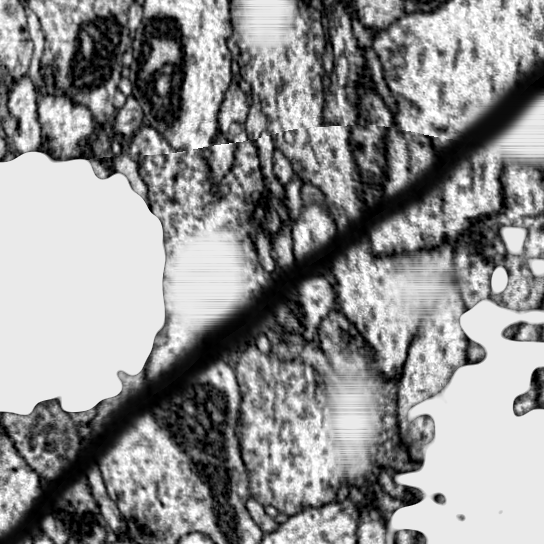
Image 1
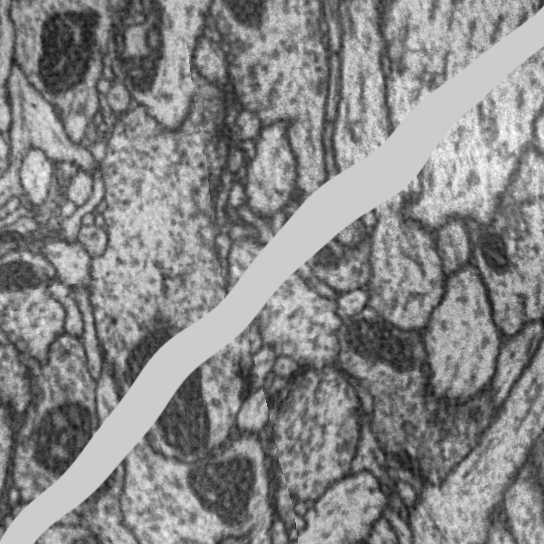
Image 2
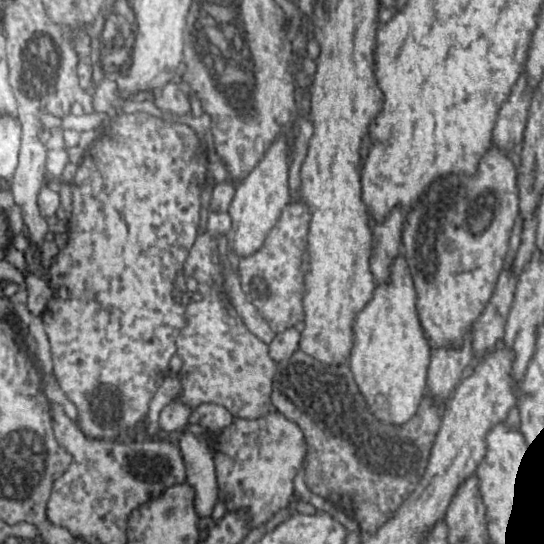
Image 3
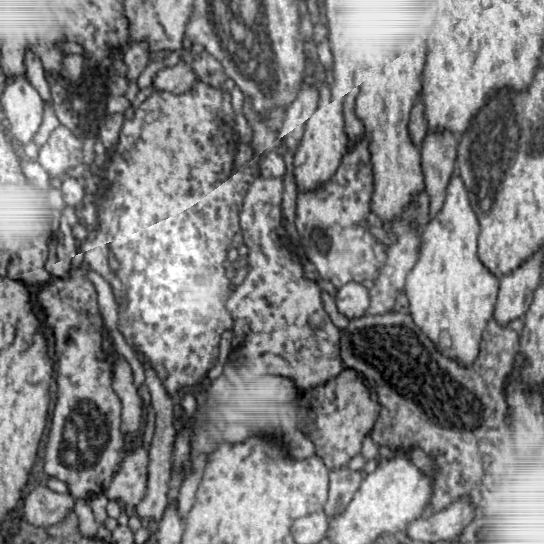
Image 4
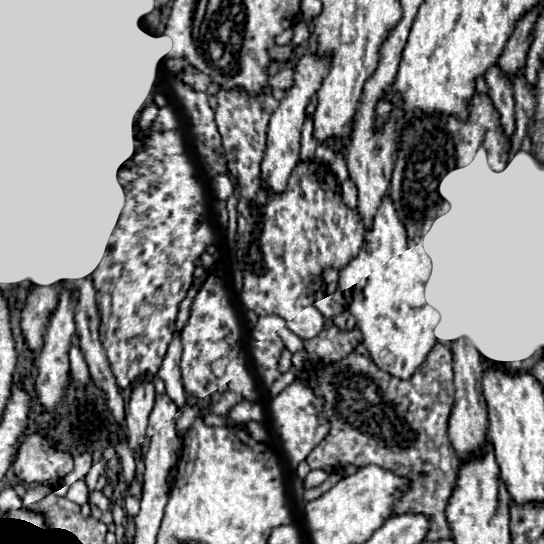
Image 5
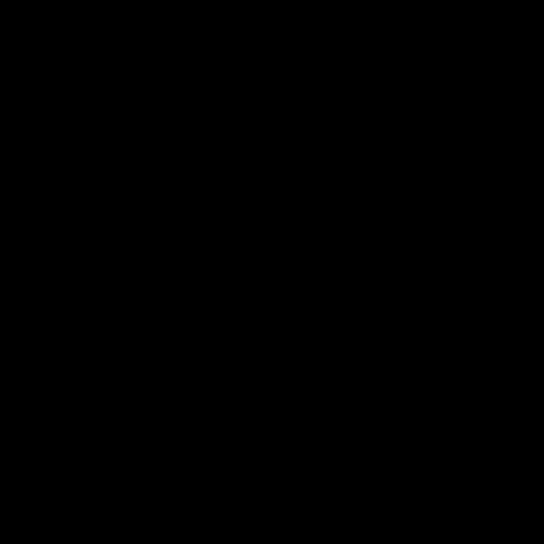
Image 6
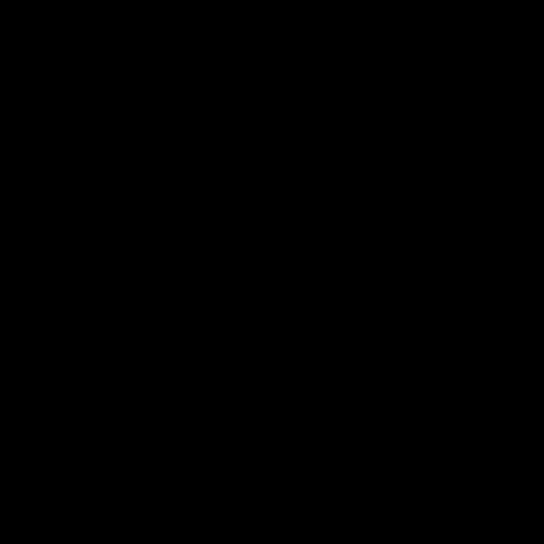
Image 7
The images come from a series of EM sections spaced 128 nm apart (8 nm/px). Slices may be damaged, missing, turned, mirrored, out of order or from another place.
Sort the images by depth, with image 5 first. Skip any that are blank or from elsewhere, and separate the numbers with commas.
5, 4, 3, 2, 1

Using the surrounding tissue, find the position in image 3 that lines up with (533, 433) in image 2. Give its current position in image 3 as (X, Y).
(467, 479)

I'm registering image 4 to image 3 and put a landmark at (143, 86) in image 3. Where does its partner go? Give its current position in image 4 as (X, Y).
(164, 69)

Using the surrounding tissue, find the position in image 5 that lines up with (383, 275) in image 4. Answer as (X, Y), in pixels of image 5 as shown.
(337, 309)

